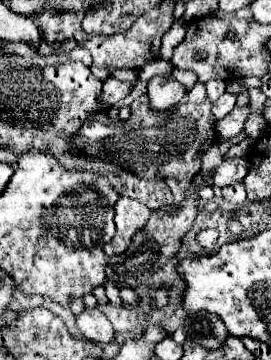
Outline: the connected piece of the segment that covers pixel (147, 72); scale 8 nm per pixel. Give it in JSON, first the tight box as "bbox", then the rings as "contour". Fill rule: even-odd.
{"bbox":[139,60,175,82],"contour":[[[153,60],[149,64],[145,64],[141,70],[139,70],[139,80],[143,82],[149,82],[153,76],[157,74],[171,74],[171,70],[175,70],[175,66],[171,62],[165,62],[165,60]]]}

